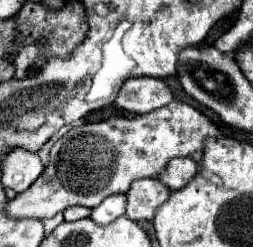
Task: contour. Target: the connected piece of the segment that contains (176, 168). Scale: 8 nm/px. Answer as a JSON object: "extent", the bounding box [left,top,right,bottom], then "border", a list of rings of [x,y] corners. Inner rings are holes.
{"extent":[161,158,199,190],"border":[[[175,158],[167,164],[167,170],[161,172],[161,182],[171,190],[183,188],[195,174],[199,172],[199,164],[191,158]]]}

